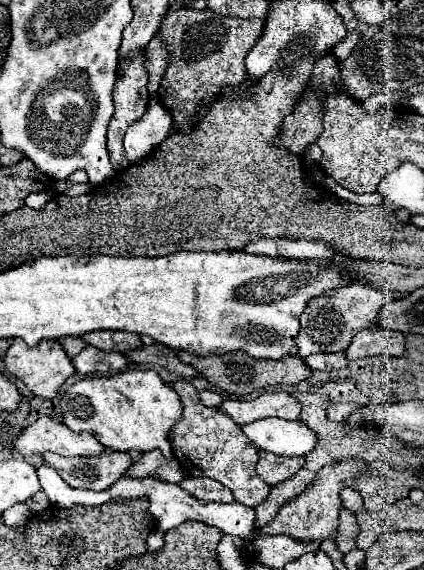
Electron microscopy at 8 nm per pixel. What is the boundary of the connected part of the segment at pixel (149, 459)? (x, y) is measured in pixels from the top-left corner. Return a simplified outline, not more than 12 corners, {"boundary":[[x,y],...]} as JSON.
{"boundary":[[159,449],[141,453],[123,477],[157,473],[163,481],[179,483],[185,475]]}

